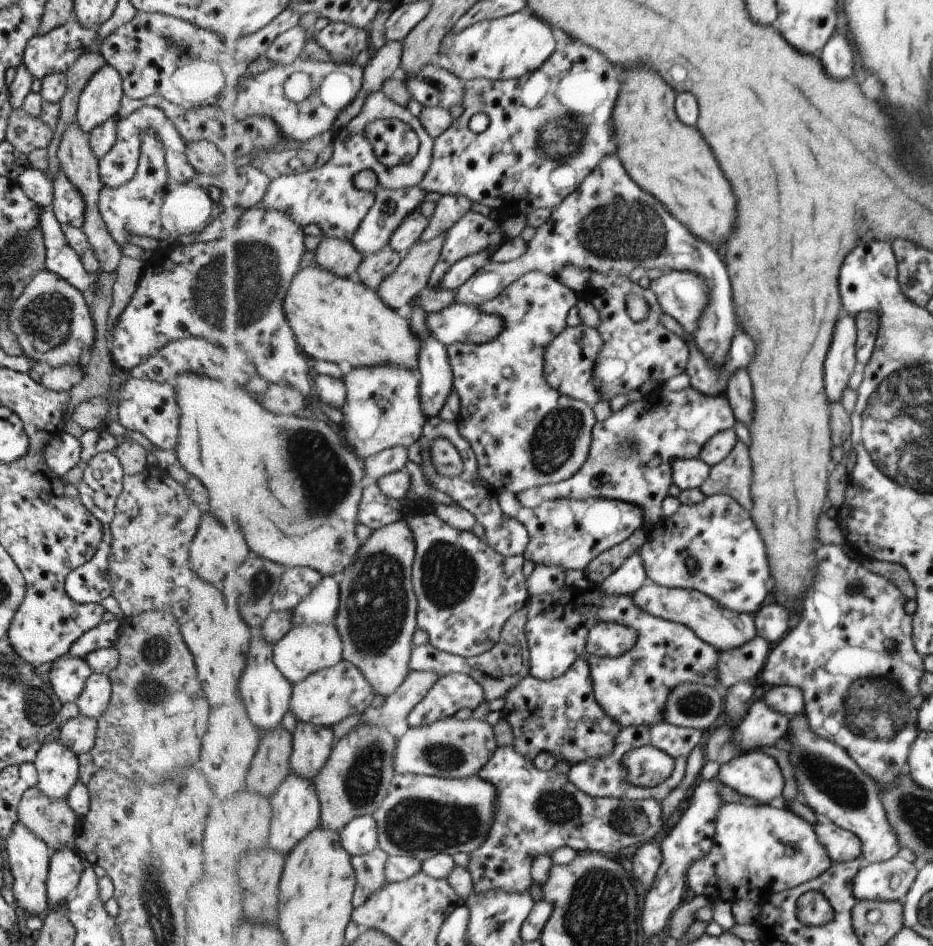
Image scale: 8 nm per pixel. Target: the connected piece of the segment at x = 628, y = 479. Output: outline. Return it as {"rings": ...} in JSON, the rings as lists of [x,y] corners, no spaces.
{"rings":[[[691,386],[680,391],[663,391],[663,396],[657,399],[643,397],[640,401],[629,402],[621,410],[613,411],[611,415],[596,423],[593,431],[592,451],[587,462],[575,476],[559,483],[551,483],[520,492],[517,498],[522,505],[529,508],[539,507],[541,502],[555,499],[617,499],[642,507],[647,512],[646,529],[655,526],[662,517],[663,498],[668,496],[669,488],[674,484],[674,464],[681,459],[697,459],[709,439],[725,429],[733,429],[736,416],[730,400],[725,395],[713,396],[699,392]]]}

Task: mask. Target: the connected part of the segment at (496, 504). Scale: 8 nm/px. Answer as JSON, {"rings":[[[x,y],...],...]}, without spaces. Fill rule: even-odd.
{"rings":[[[439,417],[430,418],[427,426],[425,426],[423,436],[420,438],[420,443],[424,447],[422,454],[425,463],[424,472],[428,474],[428,480],[431,485],[435,489],[445,492],[455,504],[467,509],[473,513],[473,516],[476,516],[476,519],[484,529],[486,543],[491,548],[496,549],[499,554],[506,557],[522,555],[531,540],[527,527],[520,520],[508,517],[503,512],[501,493],[495,494],[495,488],[487,480],[481,478],[475,451],[471,443],[460,433],[460,428],[456,421],[445,421]],[[439,438],[446,438],[459,451],[465,467],[461,476],[443,476],[437,470],[435,460],[433,460],[433,442],[439,440]]]}

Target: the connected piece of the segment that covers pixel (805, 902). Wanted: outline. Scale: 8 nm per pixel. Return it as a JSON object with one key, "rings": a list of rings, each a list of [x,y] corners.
{"rings":[[[809,891],[797,901],[798,919],[808,927],[822,927],[829,924],[836,914],[833,905],[819,891]]]}

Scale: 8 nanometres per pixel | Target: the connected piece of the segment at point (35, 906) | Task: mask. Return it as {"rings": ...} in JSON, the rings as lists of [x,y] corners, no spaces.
{"rings":[[[17,819],[6,836],[3,852],[13,877],[11,891],[15,904],[31,915],[42,916],[49,908],[46,900],[46,878],[50,859],[47,856],[47,845]]]}

